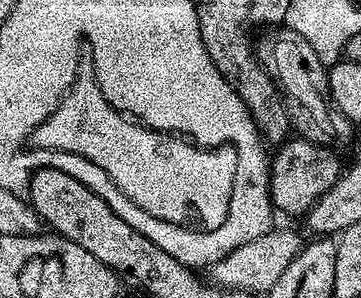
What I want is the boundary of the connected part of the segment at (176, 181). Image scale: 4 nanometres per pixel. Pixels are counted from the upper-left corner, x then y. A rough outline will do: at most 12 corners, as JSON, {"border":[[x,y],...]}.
{"border":[[78,80],[32,144],[67,148],[148,215],[230,216],[234,152],[146,136]]}

